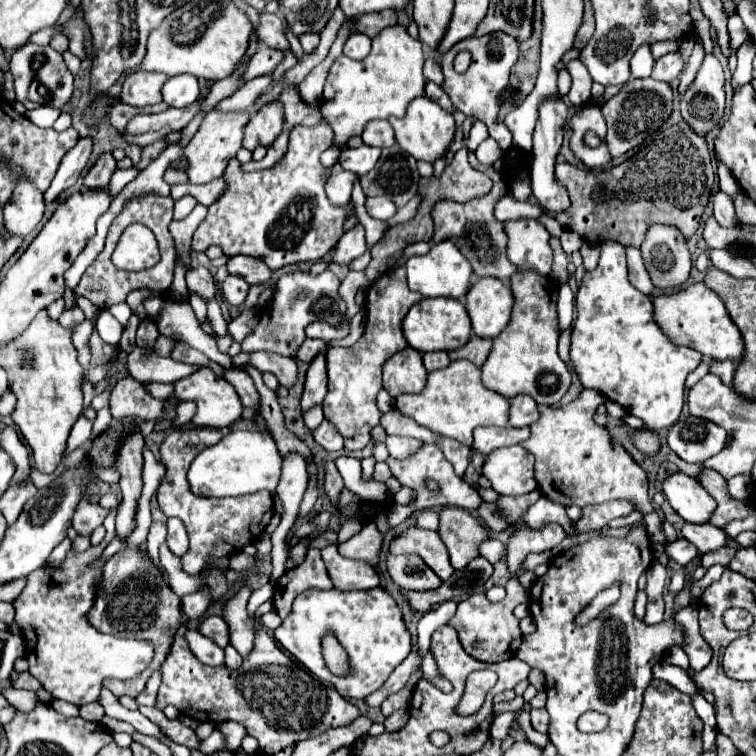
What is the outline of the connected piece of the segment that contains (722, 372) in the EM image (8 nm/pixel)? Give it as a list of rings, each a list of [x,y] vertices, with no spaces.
[[[711,359],[709,371],[711,371],[713,375],[719,375],[727,385],[731,385],[731,381],[733,381],[733,371],[735,371],[735,363],[729,361],[729,359],[725,359],[725,361],[715,361],[715,359]]]

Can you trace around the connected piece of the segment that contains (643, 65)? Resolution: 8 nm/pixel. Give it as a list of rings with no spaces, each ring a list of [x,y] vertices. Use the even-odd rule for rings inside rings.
[[[643,45],[635,51],[633,59],[631,59],[631,73],[633,77],[651,77],[651,69],[653,69],[653,57],[649,51],[649,45]]]

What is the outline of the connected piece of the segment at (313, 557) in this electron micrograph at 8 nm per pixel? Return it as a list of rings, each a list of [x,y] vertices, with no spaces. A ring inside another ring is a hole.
[[[311,547],[301,565],[287,571],[275,587],[273,605],[278,615],[284,619],[291,611],[293,599],[307,589],[331,589],[333,583],[325,571],[319,549]]]

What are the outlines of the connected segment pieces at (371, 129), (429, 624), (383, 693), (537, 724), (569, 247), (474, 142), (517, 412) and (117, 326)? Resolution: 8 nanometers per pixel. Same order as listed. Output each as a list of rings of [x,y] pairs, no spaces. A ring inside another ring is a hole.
[[[369,121],[369,125],[365,125],[365,131],[361,137],[363,137],[365,145],[373,145],[373,147],[381,147],[381,149],[395,143],[393,127],[389,125],[389,121]]]
[[[445,601],[445,603],[437,605],[435,609],[431,609],[429,613],[425,613],[419,619],[419,627],[417,627],[417,653],[421,653],[421,659],[429,651],[429,641],[431,641],[433,631],[437,627],[445,625],[449,621],[449,617],[453,617],[455,609],[457,609],[457,601]]]
[[[413,651],[413,653],[409,653],[409,657],[407,657],[405,661],[401,661],[401,663],[395,667],[395,671],[389,675],[389,679],[387,679],[375,693],[371,693],[371,695],[365,699],[365,703],[367,703],[369,707],[379,707],[389,695],[393,695],[393,693],[397,693],[397,691],[403,689],[403,685],[407,683],[409,675],[411,675],[417,667],[419,667],[419,657],[417,657],[417,653]]]
[[[531,709],[531,725],[539,733],[549,731],[549,713],[547,709]]]
[[[565,229],[565,231],[561,233],[561,245],[563,245],[565,253],[567,253],[567,255],[571,255],[571,253],[575,253],[575,251],[579,251],[579,249],[581,249],[583,239],[581,239],[577,233],[573,233],[573,231]]]
[[[473,121],[473,127],[471,127],[471,137],[469,137],[469,149],[471,151],[475,151],[475,147],[483,141],[483,139],[487,139],[489,137],[489,133],[487,133],[487,125],[485,123],[481,123],[481,121]]]
[[[517,395],[511,399],[511,409],[509,409],[511,427],[527,427],[537,419],[539,419],[537,403],[529,395]]]
[[[107,309],[101,311],[101,317],[97,319],[95,329],[97,329],[97,333],[101,335],[101,339],[103,339],[105,343],[109,343],[109,345],[119,345],[123,327],[121,327],[121,323],[119,323]]]

